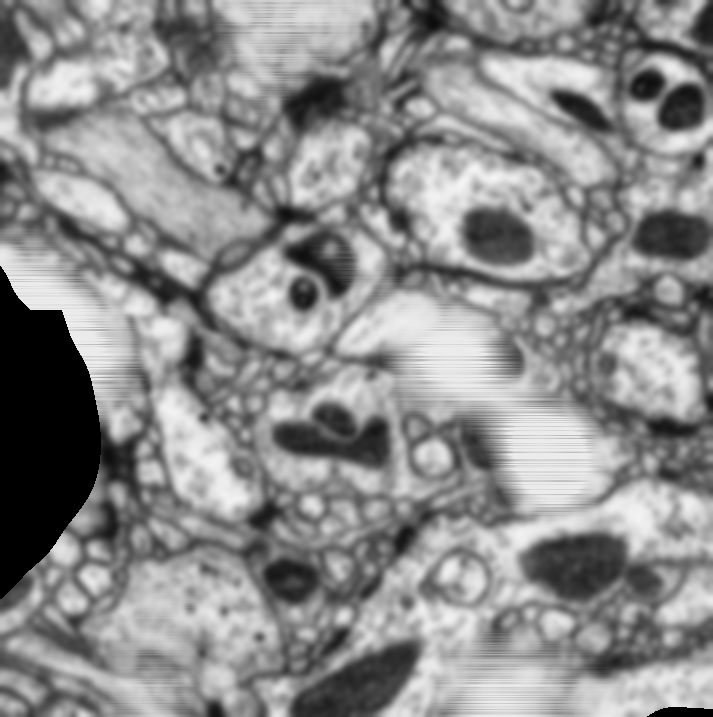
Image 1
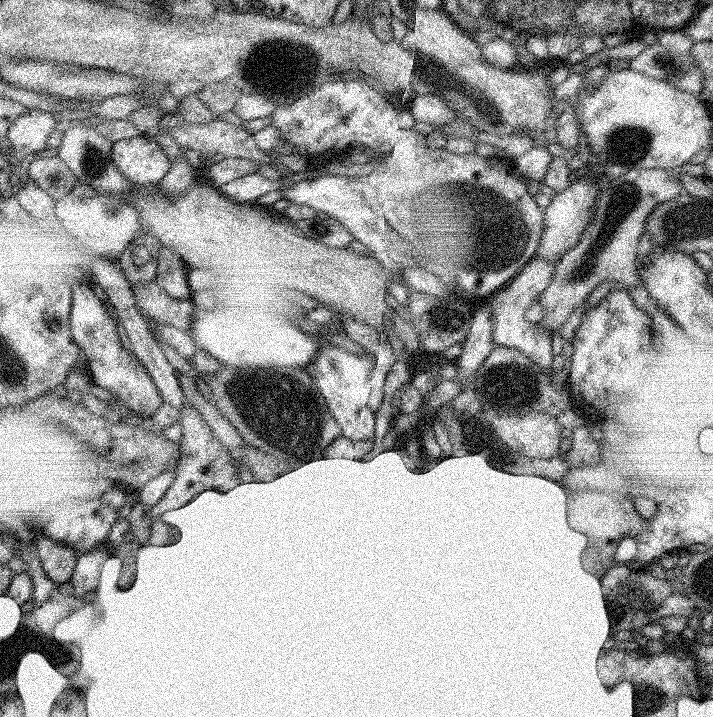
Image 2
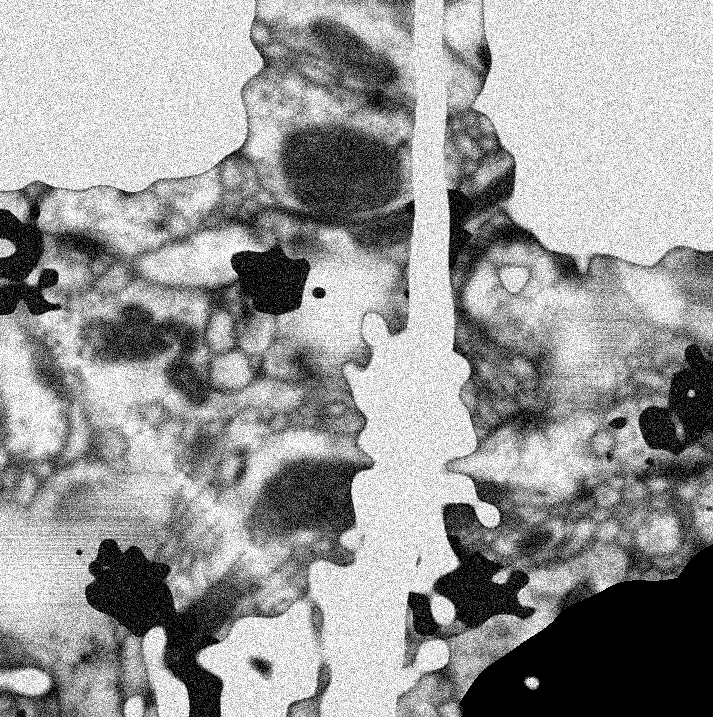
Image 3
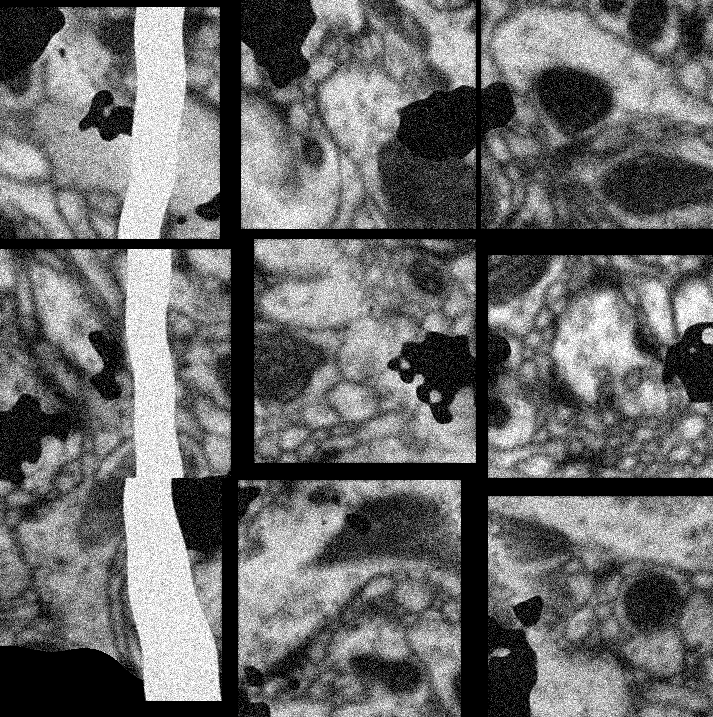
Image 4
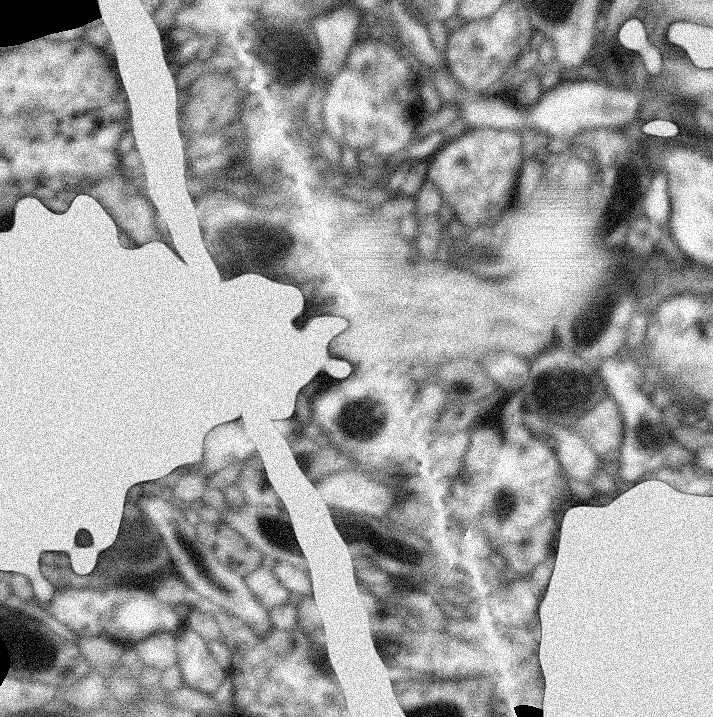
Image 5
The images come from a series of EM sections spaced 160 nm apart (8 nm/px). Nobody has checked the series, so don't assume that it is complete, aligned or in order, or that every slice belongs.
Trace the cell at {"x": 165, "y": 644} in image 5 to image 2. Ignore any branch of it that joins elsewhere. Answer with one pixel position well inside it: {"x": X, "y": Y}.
{"x": 94, "y": 573}

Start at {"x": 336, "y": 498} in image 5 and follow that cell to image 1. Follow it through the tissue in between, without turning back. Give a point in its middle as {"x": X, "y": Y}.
{"x": 435, "y": 456}

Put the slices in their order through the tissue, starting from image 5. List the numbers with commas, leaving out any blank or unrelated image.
5, 2, 4, 3, 1

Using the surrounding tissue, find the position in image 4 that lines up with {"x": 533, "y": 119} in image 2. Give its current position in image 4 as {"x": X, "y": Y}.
{"x": 471, "y": 72}

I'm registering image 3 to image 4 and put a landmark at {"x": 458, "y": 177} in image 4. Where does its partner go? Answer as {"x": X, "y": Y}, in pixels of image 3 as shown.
{"x": 378, "y": 156}

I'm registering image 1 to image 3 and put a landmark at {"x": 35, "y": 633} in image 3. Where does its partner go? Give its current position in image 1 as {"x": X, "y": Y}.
{"x": 201, "y": 659}

